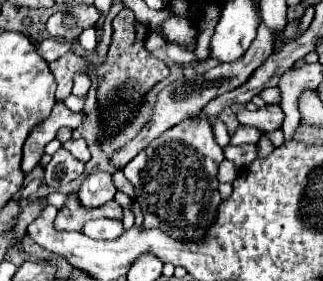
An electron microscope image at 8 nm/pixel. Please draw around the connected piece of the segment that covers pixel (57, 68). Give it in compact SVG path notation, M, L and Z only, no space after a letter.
M69 52L65 56L61 56L59 60L49 64L49 70L57 82L55 96L58 102L63 102L72 93L73 74L85 72L85 64L87 62L81 56L69 54Z

